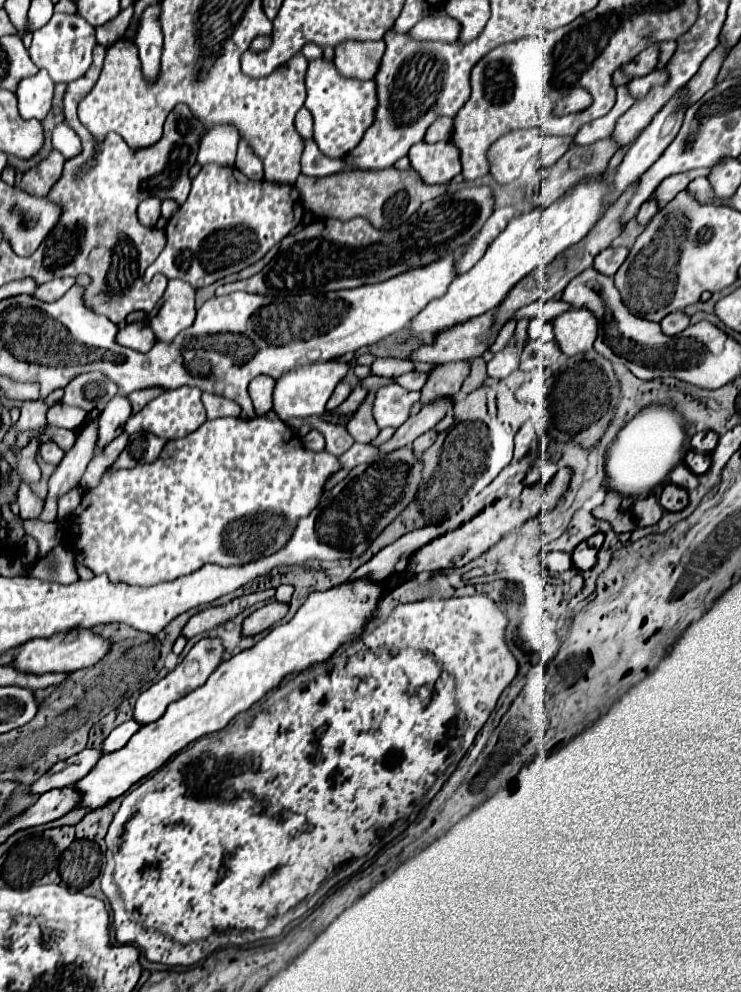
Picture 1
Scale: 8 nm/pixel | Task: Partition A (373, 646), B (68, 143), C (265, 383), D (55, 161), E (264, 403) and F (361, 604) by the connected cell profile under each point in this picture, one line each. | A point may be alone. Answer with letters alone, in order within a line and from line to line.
A
B
C E
D
F

